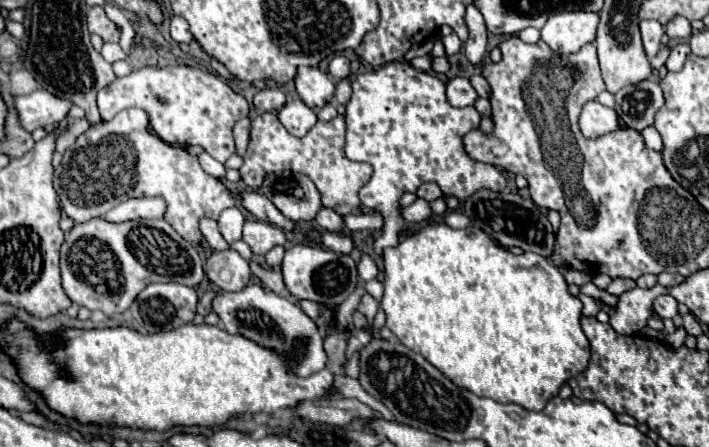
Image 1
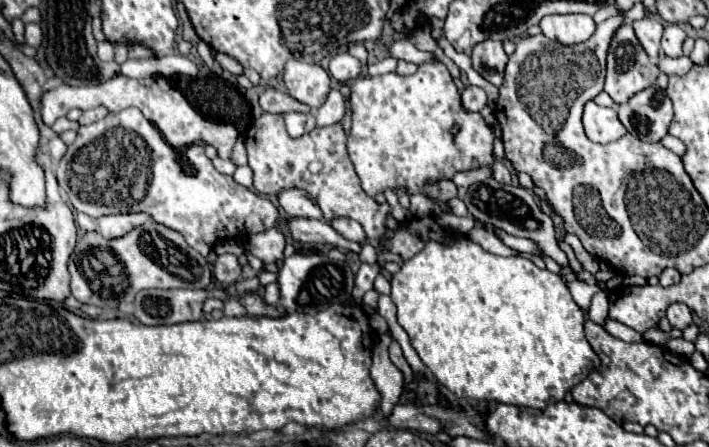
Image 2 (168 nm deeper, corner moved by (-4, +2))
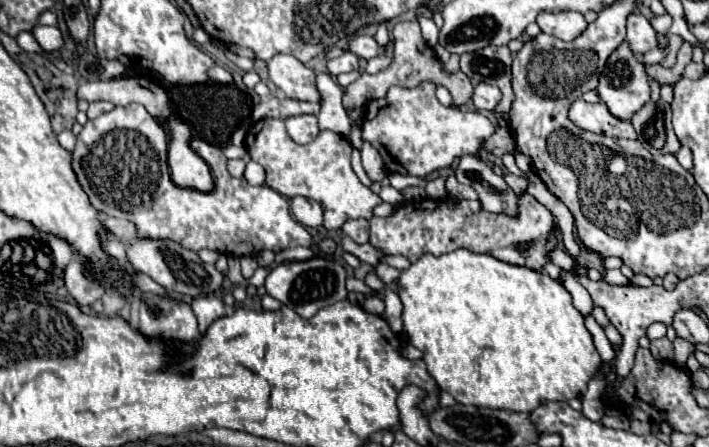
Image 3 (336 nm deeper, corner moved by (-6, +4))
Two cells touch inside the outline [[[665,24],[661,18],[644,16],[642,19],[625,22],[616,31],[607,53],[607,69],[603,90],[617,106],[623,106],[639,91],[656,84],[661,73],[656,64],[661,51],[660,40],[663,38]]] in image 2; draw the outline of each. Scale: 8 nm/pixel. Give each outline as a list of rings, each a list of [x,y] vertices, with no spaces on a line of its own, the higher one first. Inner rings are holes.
[[[644,16],[642,19],[631,22],[634,33],[644,48],[645,54],[651,62],[657,62],[661,51],[660,40],[663,38],[665,24],[661,18],[654,16]]]
[[[631,22],[623,23],[623,26],[616,31],[607,53],[607,69],[605,71],[605,82],[603,90],[617,106],[623,106],[632,96],[639,91],[647,89],[650,85],[656,84],[656,78],[661,73],[655,62],[651,62],[648,54],[634,33]]]

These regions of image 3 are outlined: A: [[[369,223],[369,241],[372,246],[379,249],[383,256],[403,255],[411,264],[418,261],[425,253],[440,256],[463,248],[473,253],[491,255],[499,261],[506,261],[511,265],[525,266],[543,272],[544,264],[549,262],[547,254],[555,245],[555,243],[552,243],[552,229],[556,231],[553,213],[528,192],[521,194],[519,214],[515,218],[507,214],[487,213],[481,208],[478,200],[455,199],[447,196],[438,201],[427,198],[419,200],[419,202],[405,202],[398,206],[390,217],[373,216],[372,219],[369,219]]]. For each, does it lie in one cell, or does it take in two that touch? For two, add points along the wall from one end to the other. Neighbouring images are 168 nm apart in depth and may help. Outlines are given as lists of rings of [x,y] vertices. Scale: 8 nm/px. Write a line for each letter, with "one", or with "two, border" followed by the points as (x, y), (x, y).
A: one

